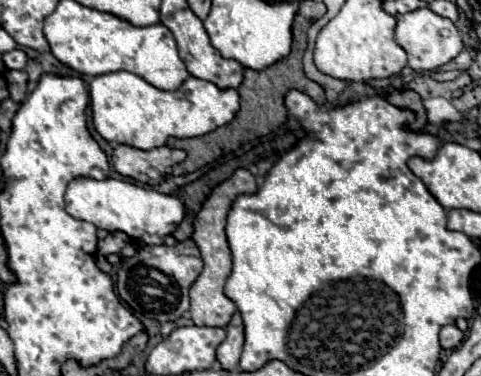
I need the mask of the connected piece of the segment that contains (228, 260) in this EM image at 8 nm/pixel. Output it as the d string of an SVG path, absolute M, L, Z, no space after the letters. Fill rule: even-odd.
M238 168L228 180L224 180L210 192L210 196L204 200L200 212L194 216L192 240L200 248L202 260L204 260L204 270L200 272L196 282L190 286L190 318L196 326L224 328L230 322L232 312L236 310L236 304L224 294L224 282L232 268L232 256L230 256L226 234L224 234L224 226L226 226L226 214L228 214L234 198L240 194L256 192L256 188L258 188L256 178L250 174L250 170Z

